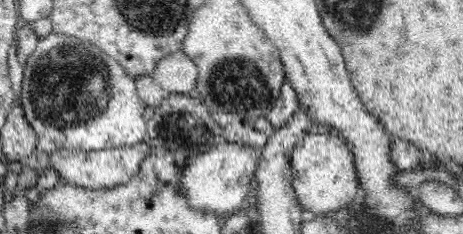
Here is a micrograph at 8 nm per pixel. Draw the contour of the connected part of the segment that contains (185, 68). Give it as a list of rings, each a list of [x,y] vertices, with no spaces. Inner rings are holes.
[[[184,52],[165,55],[154,68],[152,77],[160,84],[164,93],[188,94],[196,87],[197,65]]]

